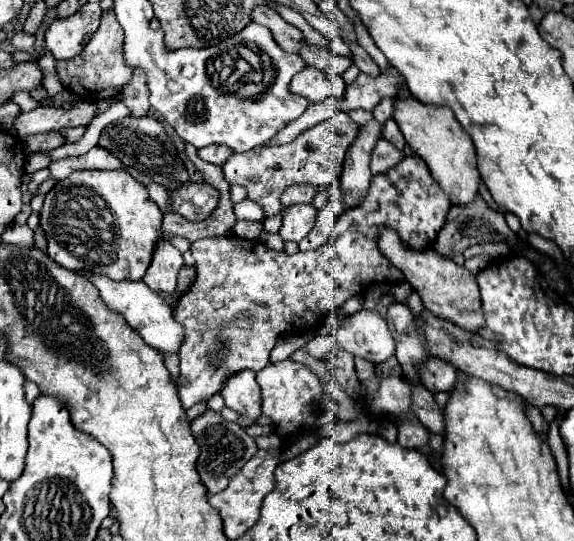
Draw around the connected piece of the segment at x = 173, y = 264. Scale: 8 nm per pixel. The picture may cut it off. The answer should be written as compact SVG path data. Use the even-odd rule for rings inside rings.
M159 239L151 265L147 267L147 273L143 281L153 289L153 291L167 291L167 293L177 293L177 271L181 267L181 251L167 239Z

